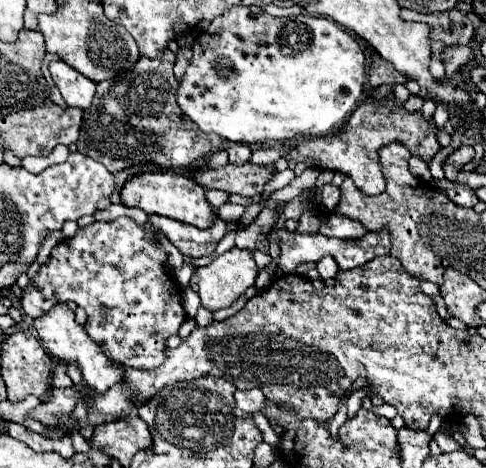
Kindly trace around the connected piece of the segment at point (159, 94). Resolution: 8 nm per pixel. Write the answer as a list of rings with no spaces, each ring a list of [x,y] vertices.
[[[165,49],[161,57],[139,57],[133,69],[113,79],[99,81],[93,105],[83,111],[81,139],[85,155],[101,161],[111,173],[125,167],[149,163],[161,169],[195,169],[213,151],[225,147],[225,139],[207,135],[189,117],[185,117],[175,101],[177,79],[173,75],[175,53]]]

